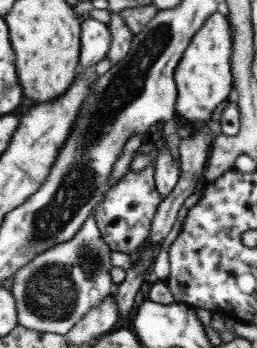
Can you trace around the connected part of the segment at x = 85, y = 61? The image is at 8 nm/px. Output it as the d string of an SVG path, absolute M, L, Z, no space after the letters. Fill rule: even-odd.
M93 18L82 22L82 50L80 64L83 67L96 65L108 56L111 48L111 27Z

